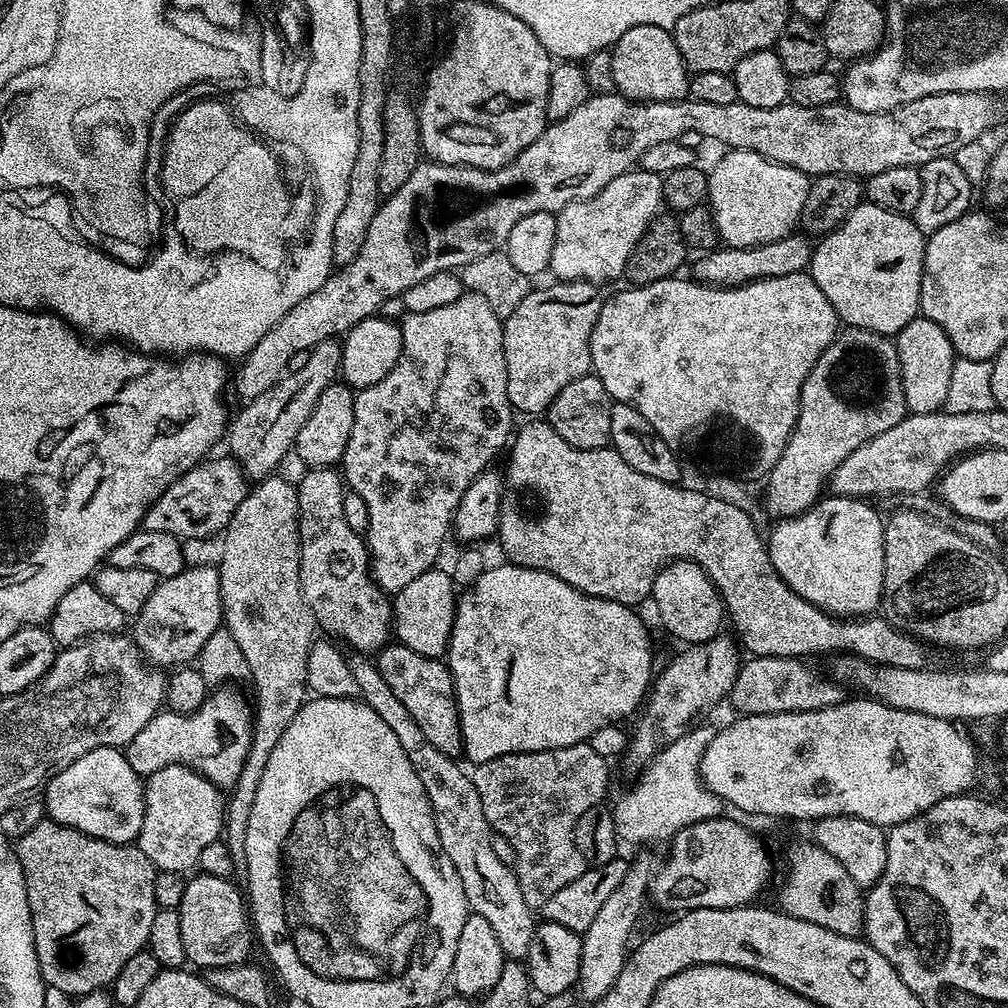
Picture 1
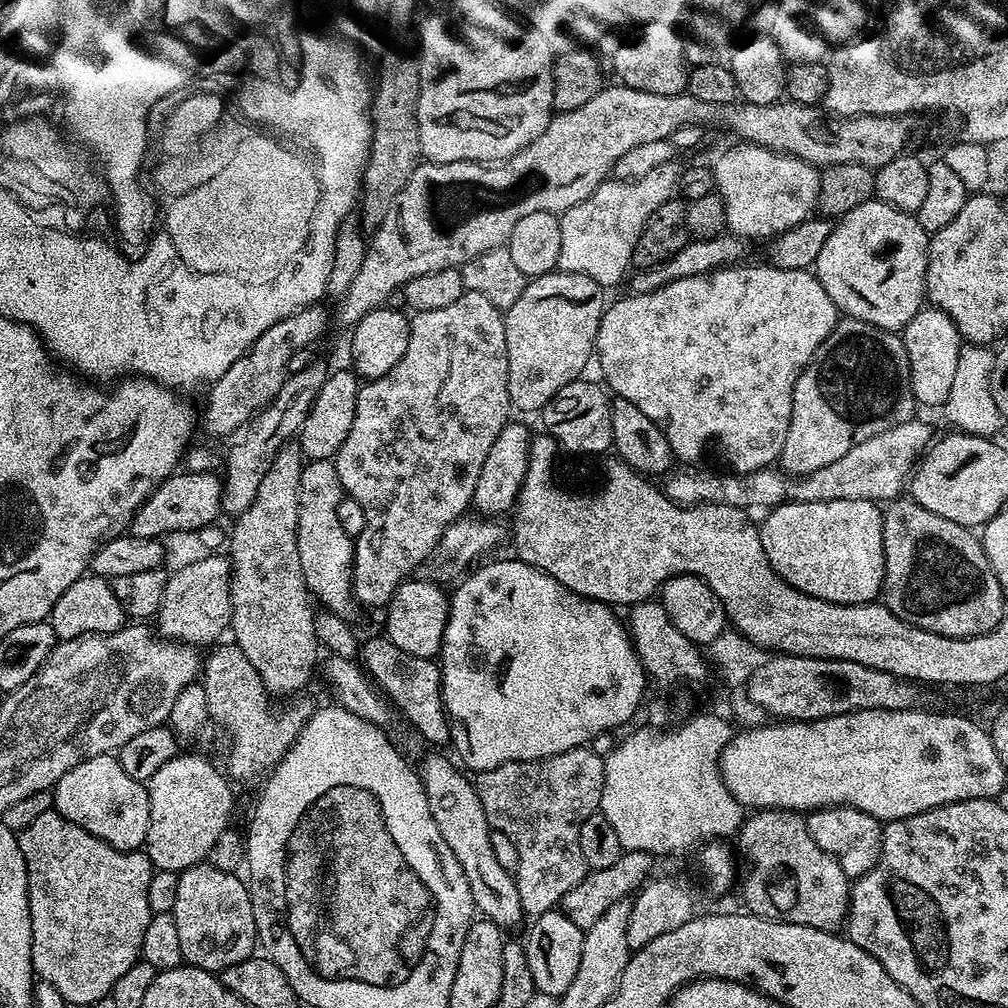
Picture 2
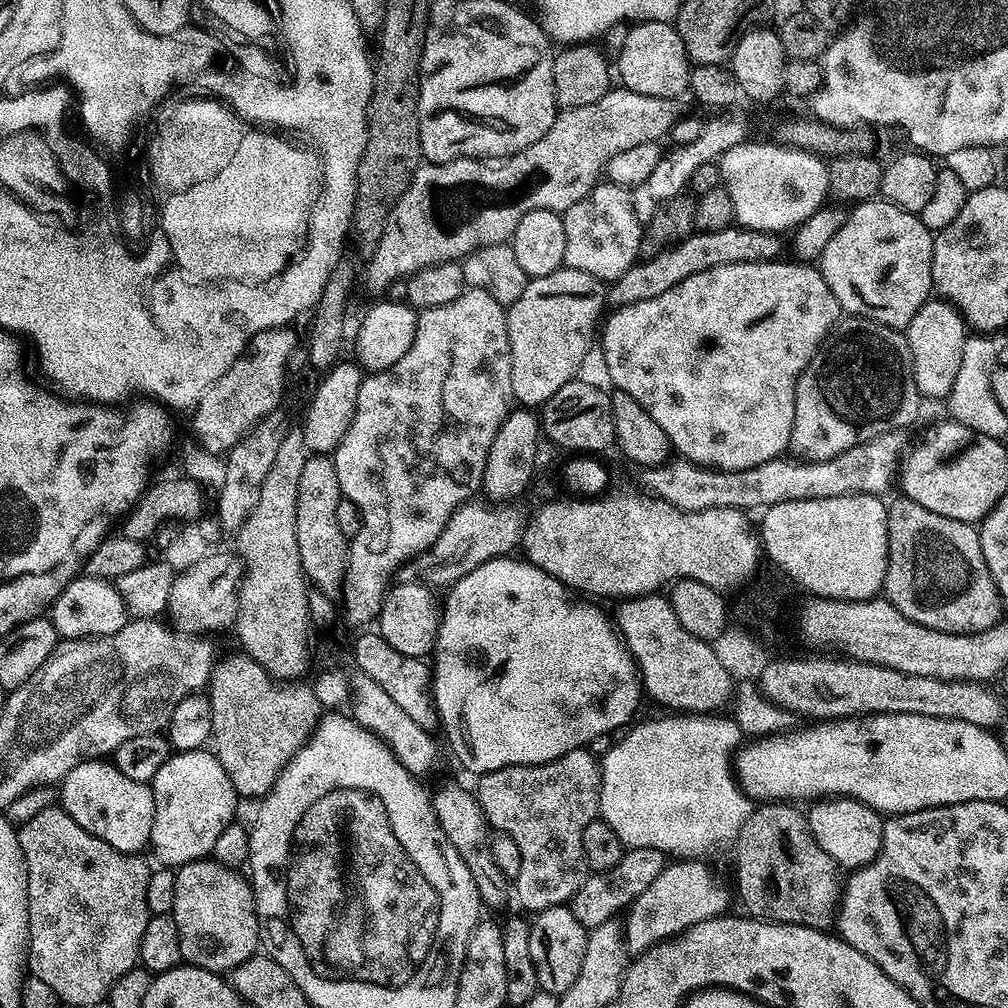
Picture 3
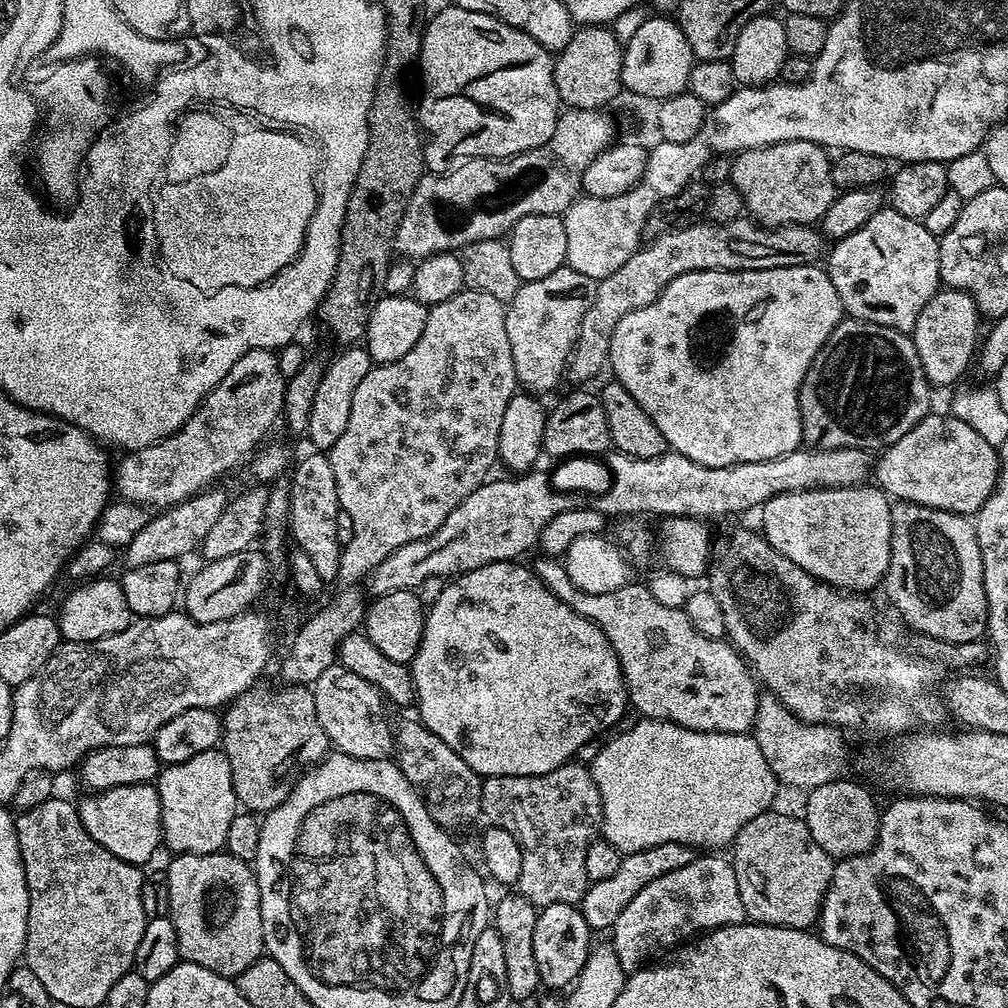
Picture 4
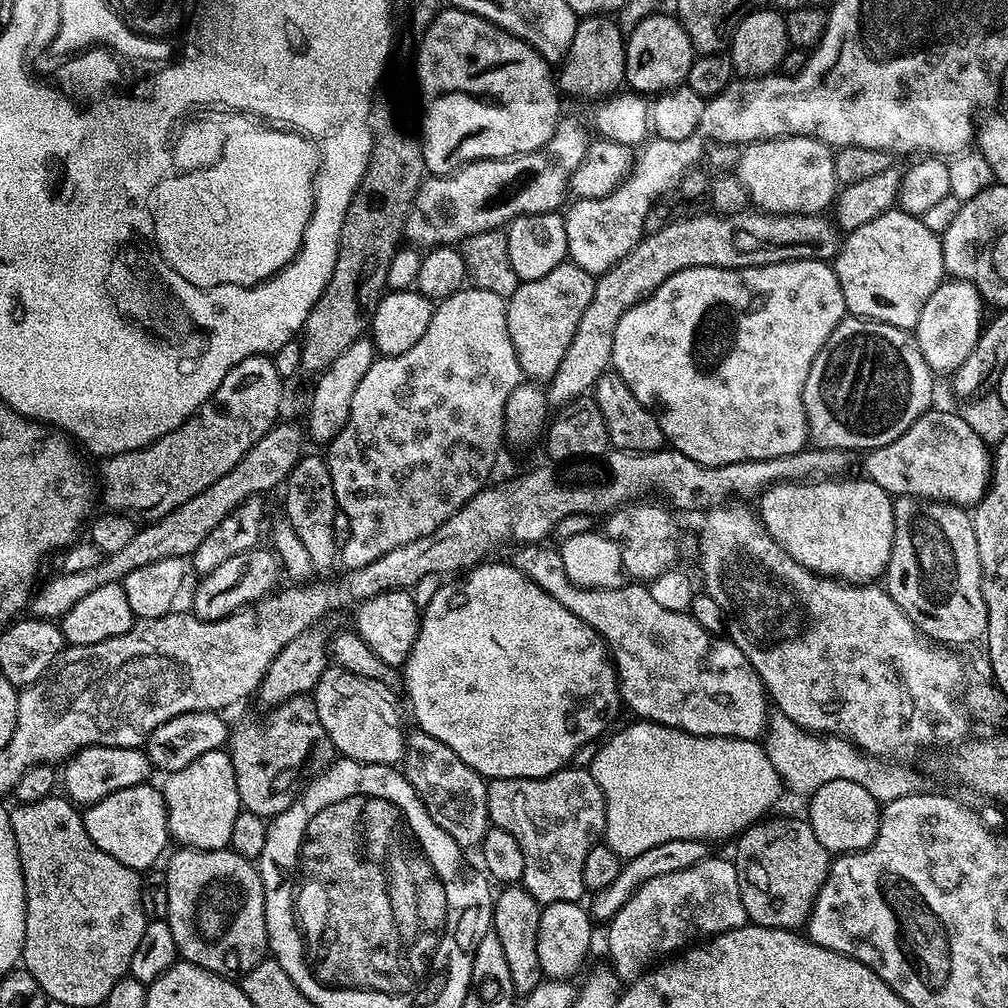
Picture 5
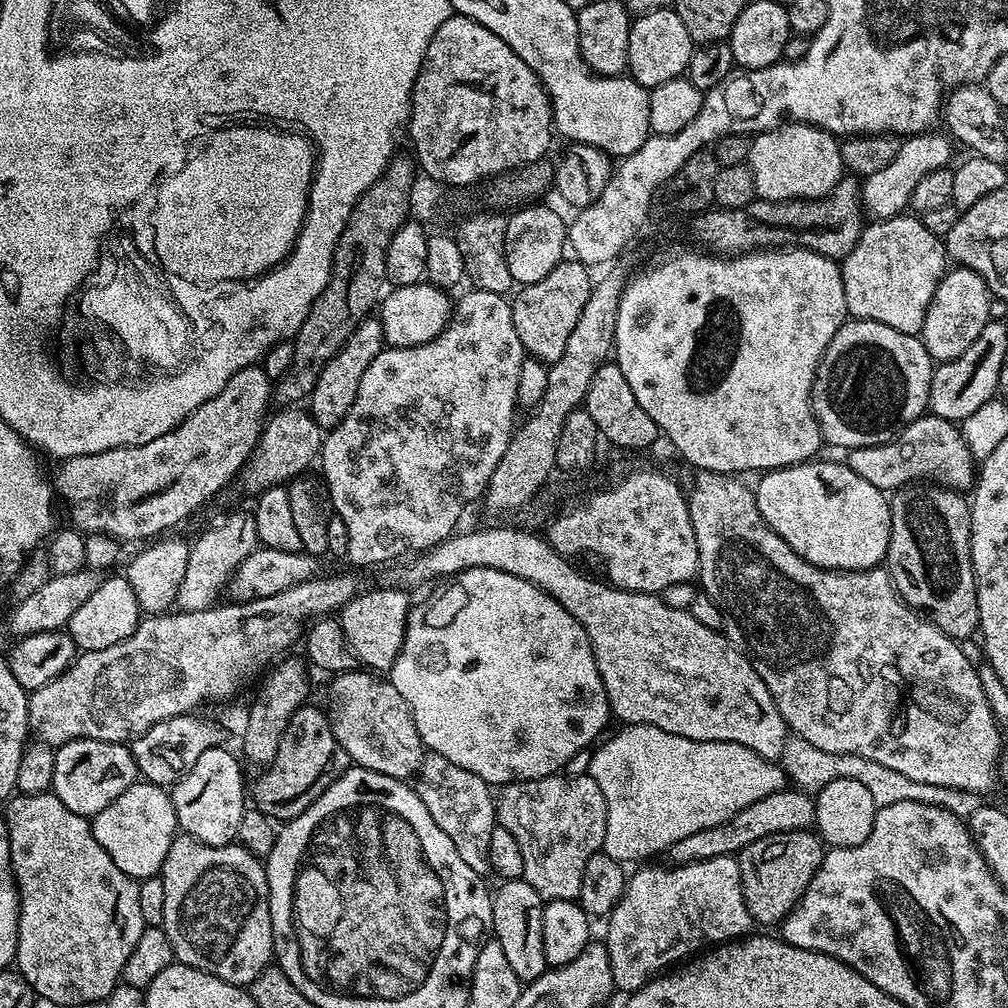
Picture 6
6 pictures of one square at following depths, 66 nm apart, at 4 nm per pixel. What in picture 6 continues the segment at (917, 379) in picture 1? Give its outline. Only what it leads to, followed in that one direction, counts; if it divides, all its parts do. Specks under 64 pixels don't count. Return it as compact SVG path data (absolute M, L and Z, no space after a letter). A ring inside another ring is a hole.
M959 266L945 271L940 285L934 290L934 298L926 310L924 328L919 337L924 341L924 349L932 356L933 361L957 360L982 334L993 315L993 297L988 291L986 282L978 273Z

